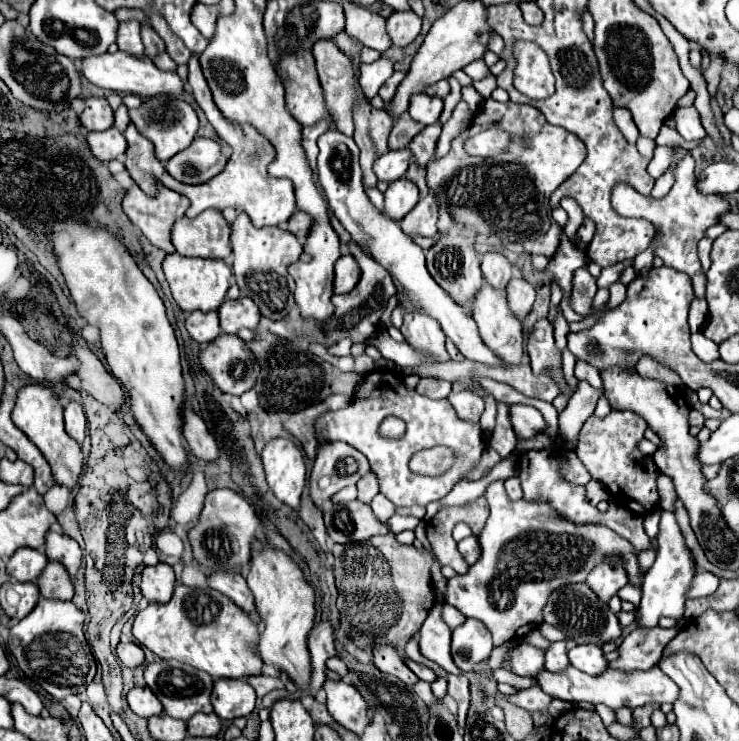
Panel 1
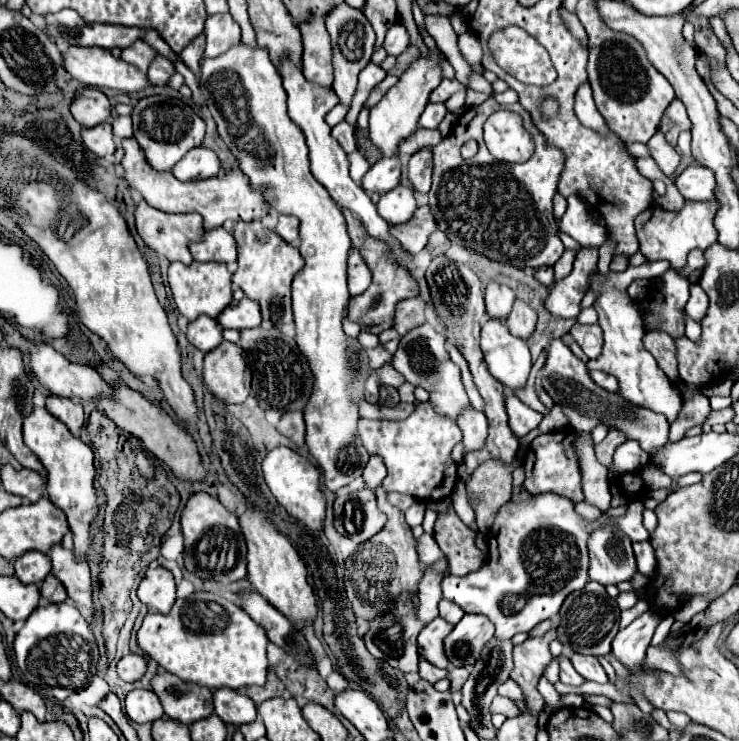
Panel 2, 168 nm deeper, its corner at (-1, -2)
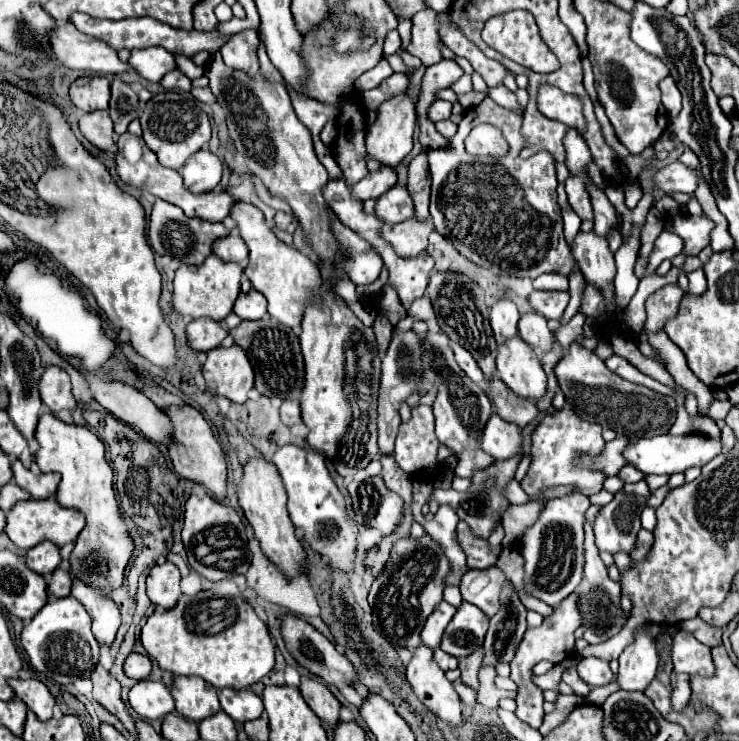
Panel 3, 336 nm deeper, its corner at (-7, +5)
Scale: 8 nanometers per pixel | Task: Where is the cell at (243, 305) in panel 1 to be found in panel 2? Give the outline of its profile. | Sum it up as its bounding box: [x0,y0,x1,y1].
[218,297,260,329]

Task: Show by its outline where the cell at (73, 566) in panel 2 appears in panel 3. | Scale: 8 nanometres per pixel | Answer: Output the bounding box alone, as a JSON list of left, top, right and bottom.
[72,580,120,646]

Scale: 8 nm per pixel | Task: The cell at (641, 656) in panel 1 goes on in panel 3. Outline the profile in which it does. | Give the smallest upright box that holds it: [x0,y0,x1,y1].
[672,630,714,676]

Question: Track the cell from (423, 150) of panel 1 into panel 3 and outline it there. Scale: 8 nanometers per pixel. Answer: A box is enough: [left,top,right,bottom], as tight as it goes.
[408,152,430,220]

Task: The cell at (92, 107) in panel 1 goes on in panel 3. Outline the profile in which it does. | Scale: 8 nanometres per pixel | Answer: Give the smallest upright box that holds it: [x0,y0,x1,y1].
[70,76,110,112]

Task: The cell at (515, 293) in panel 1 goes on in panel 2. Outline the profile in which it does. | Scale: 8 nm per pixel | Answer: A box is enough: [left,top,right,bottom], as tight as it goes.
[506,301,536,339]

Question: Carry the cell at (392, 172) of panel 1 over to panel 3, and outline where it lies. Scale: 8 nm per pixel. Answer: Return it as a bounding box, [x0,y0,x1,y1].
[352,166,398,200]

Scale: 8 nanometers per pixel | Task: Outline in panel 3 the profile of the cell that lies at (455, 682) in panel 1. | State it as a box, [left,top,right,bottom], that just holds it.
[460,648,482,690]

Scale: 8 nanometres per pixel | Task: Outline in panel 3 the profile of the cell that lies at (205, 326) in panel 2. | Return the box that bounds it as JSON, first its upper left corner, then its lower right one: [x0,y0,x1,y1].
[186,318,228,352]

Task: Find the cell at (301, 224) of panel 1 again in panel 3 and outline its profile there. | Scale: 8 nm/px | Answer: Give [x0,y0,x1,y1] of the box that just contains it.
[274,212,298,234]

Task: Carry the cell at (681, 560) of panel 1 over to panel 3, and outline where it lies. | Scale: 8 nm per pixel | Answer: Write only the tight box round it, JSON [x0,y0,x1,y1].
[618,624,658,690]

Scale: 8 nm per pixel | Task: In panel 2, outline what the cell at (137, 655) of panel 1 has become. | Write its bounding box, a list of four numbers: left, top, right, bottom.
[118,653,146,681]

